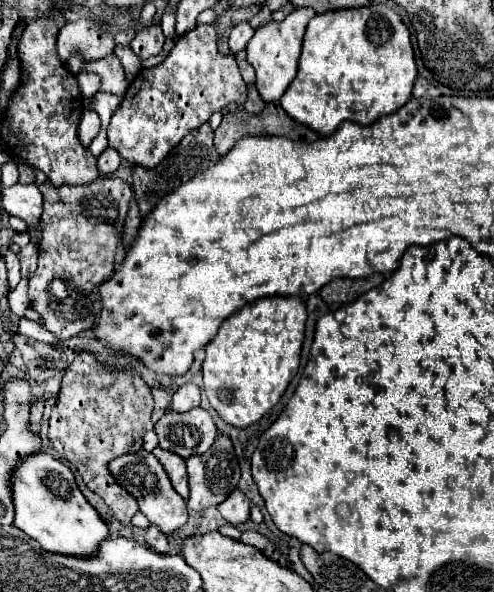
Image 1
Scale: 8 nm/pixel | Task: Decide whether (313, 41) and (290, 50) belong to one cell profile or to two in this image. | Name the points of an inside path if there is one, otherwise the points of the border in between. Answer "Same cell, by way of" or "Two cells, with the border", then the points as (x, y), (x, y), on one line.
Two cells, with the border (279, 102), (297, 75), (303, 38), (308, 23), (317, 14)

